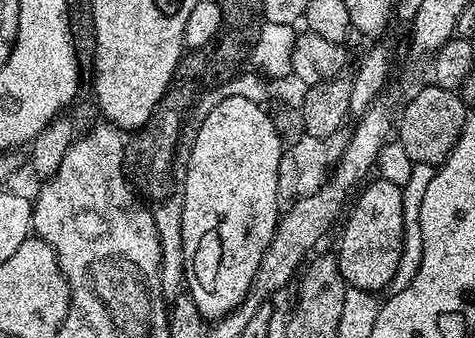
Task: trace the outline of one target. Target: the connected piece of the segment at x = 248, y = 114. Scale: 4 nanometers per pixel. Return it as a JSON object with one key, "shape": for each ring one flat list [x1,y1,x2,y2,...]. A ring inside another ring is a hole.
{"shape":[[233,97,212,104,209,109,191,145,187,178,181,181,181,231,185,243,183,272,186,292,191,294,193,303,197,303,197,311,208,319,222,319,246,299,261,267,263,253,279,225,278,164,285,146,275,129,272,114,267,114,262,104]]}

